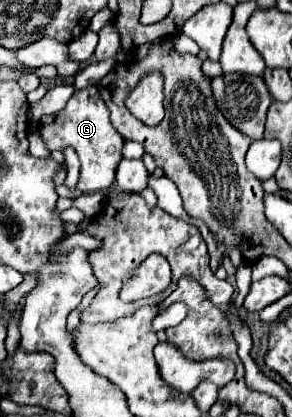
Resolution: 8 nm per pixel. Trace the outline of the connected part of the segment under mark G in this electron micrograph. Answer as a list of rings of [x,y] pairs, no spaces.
[[[94,86],[76,90],[74,96],[70,98],[70,102],[66,104],[66,110],[60,110],[58,114],[50,114],[50,116],[42,118],[40,136],[50,150],[60,150],[60,152],[64,148],[76,150],[80,164],[82,164],[80,182],[78,182],[78,190],[82,194],[108,190],[112,186],[118,162],[122,160],[124,140],[116,132],[116,128],[110,124],[110,110],[106,108],[104,100],[100,98],[100,94]]]

